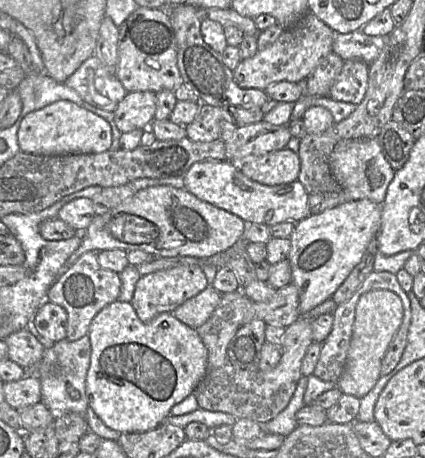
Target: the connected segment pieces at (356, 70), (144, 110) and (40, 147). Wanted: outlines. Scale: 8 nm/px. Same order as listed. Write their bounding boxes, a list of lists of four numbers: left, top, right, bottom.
[[328,60,369,104],[113,91,157,133],[18,100,111,155]]

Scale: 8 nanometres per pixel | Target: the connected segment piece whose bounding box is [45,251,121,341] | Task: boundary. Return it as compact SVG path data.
M89 251L81 255L75 263L50 286L45 301L62 306L67 312L68 341L76 341L88 335L90 324L95 315L105 306L118 300L121 291L119 274L102 268L97 259L97 252Z

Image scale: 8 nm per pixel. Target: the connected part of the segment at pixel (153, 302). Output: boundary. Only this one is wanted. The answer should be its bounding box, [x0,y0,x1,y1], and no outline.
[131,265,207,323]

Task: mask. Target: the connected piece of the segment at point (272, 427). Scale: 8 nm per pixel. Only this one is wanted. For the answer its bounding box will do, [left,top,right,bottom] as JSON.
[262,375,307,437]

